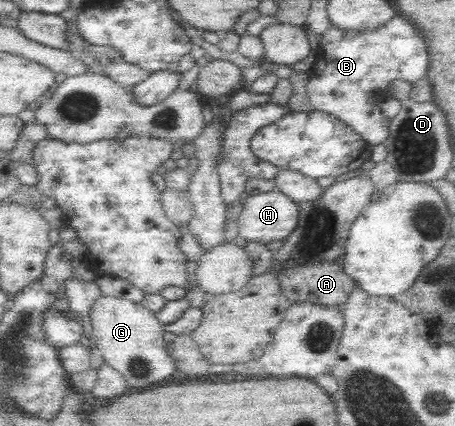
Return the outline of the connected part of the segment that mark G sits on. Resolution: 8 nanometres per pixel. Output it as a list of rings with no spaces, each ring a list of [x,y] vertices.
[[[101,295],[93,304],[87,329],[85,343],[90,348],[99,349],[103,363],[117,370],[125,379],[127,387],[143,389],[171,379],[176,367],[174,359],[165,349],[164,325],[142,303],[135,304],[127,299]]]

